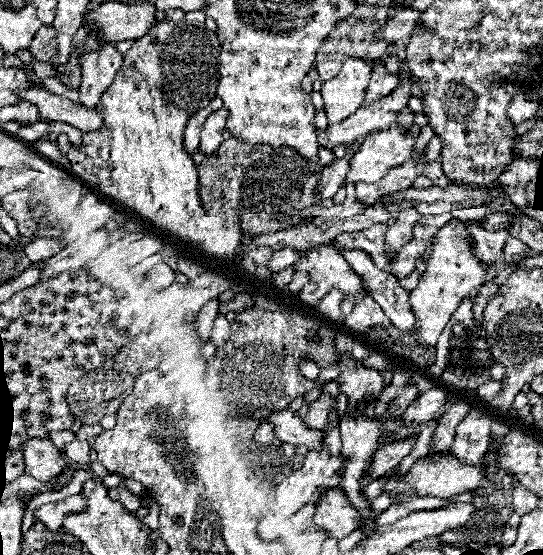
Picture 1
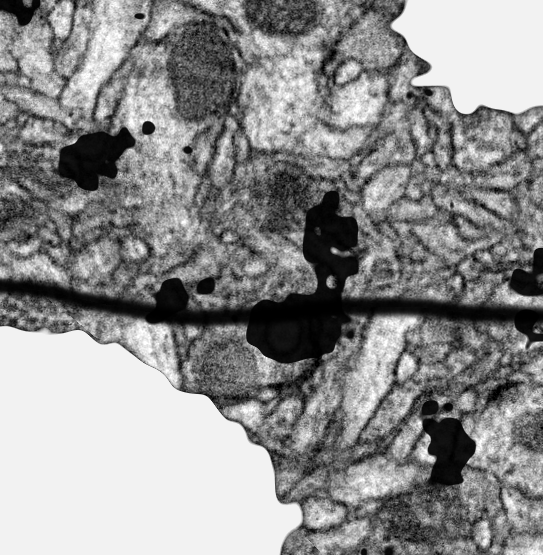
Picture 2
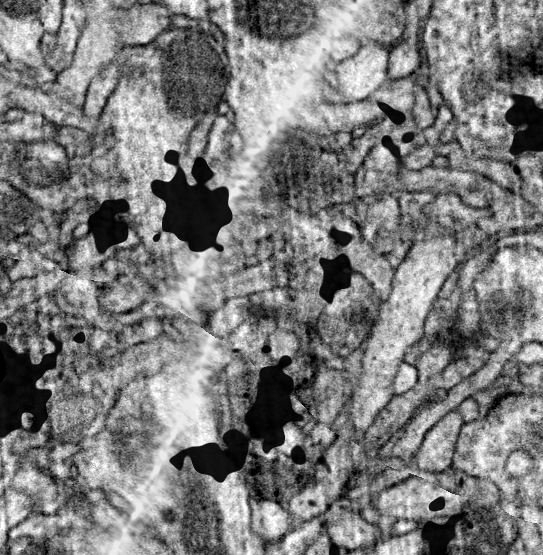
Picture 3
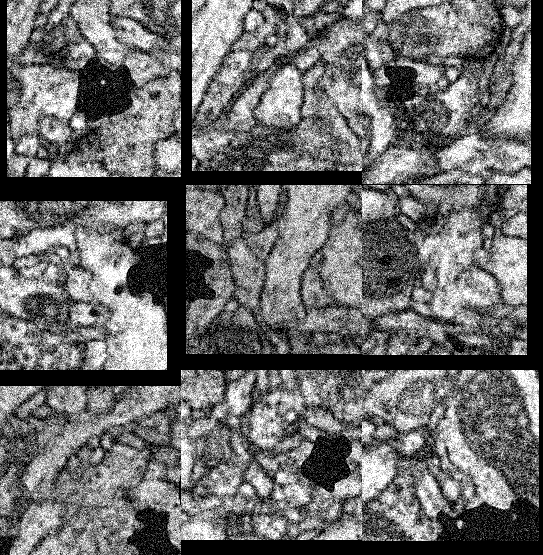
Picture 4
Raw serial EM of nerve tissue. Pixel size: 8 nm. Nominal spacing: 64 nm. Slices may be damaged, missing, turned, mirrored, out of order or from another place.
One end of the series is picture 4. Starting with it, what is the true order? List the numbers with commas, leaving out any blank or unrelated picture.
4, 2, 3, 1

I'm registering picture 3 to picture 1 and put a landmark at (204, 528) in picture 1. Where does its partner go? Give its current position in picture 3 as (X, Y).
(198, 524)

